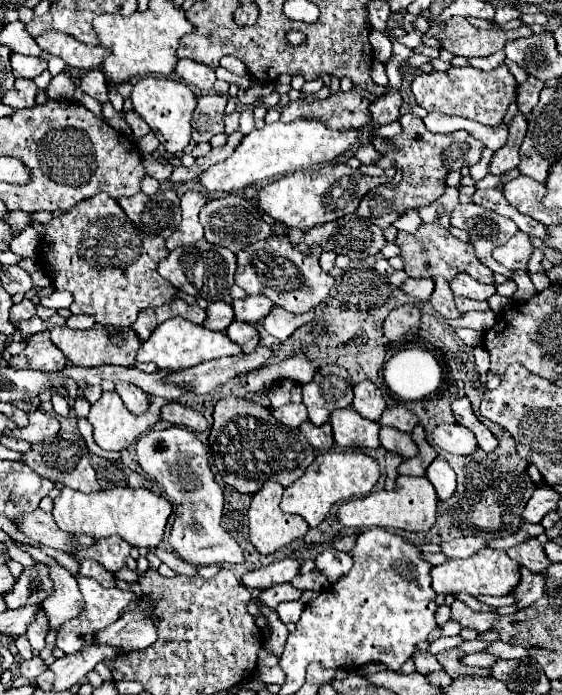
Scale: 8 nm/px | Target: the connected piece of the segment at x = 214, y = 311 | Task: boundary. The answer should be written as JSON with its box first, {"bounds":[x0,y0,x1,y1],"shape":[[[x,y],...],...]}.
{"bounds":[204,302,234,332],"shape":[[[212,302],[206,308],[206,320],[204,320],[204,328],[208,330],[220,330],[224,332],[230,324],[234,322],[234,310],[230,304],[226,302]]]}

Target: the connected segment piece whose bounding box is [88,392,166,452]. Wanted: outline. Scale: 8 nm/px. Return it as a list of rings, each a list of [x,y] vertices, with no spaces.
[[[102,392],[100,400],[92,404],[90,408],[90,414],[88,414],[88,422],[92,424],[94,428],[94,442],[102,448],[102,450],[124,450],[128,448],[134,440],[140,438],[140,434],[144,434],[148,428],[152,428],[158,420],[160,420],[160,408],[166,404],[166,400],[162,398],[156,398],[152,396],[150,398],[150,412],[142,414],[142,416],[134,416],[130,414],[124,406],[122,406],[122,400],[116,392]]]

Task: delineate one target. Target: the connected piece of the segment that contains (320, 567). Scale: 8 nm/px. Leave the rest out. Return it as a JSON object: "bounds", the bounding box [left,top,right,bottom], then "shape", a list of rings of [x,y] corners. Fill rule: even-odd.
{"bounds":[314,548,352,582],"shape":[[[334,548],[324,550],[314,562],[316,562],[314,570],[320,572],[322,576],[326,576],[330,582],[334,582],[342,574],[346,574],[350,570],[350,566],[352,566],[350,554],[348,552],[336,552]]]}

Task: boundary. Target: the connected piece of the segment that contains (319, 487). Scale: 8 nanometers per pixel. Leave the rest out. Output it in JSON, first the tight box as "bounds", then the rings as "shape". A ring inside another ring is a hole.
{"bounds":[280,450,380,528],"shape":[[[358,450],[322,452],[314,458],[304,476],[284,490],[280,510],[286,514],[300,514],[312,528],[316,528],[326,518],[332,504],[370,494],[378,478],[380,478],[378,462]]]}

